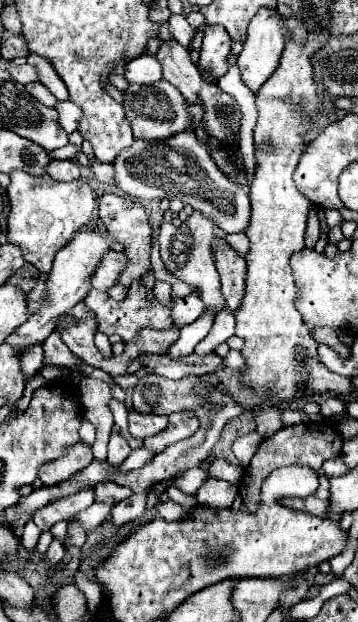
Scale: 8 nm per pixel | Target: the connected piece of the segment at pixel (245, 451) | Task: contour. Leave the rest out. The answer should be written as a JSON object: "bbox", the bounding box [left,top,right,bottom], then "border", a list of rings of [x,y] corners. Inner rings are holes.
{"bbox":[231,433,261,467],"border":[[[249,433],[249,435],[243,435],[243,437],[235,439],[235,443],[231,445],[231,449],[233,449],[233,453],[235,453],[235,457],[237,457],[237,461],[239,461],[241,467],[249,465],[249,461],[255,455],[259,443],[261,443],[261,437],[257,433]]]}

